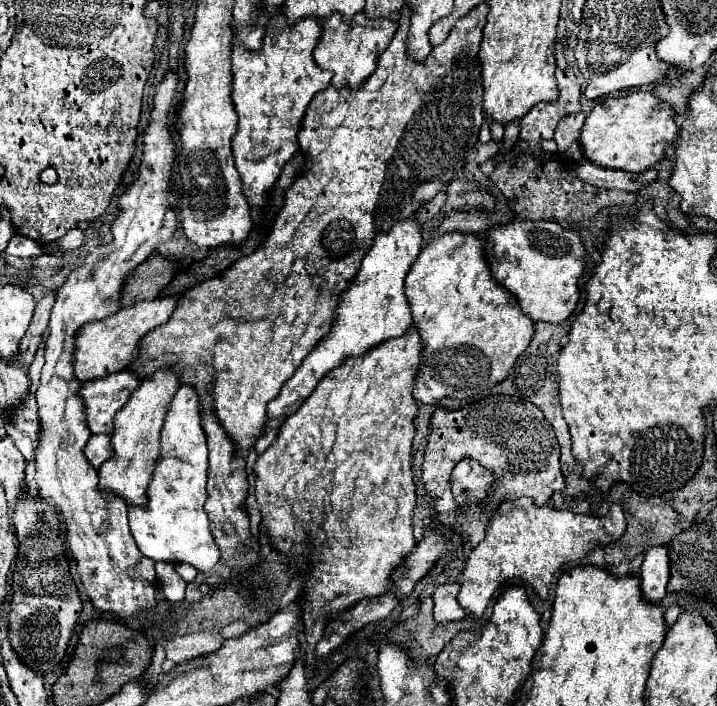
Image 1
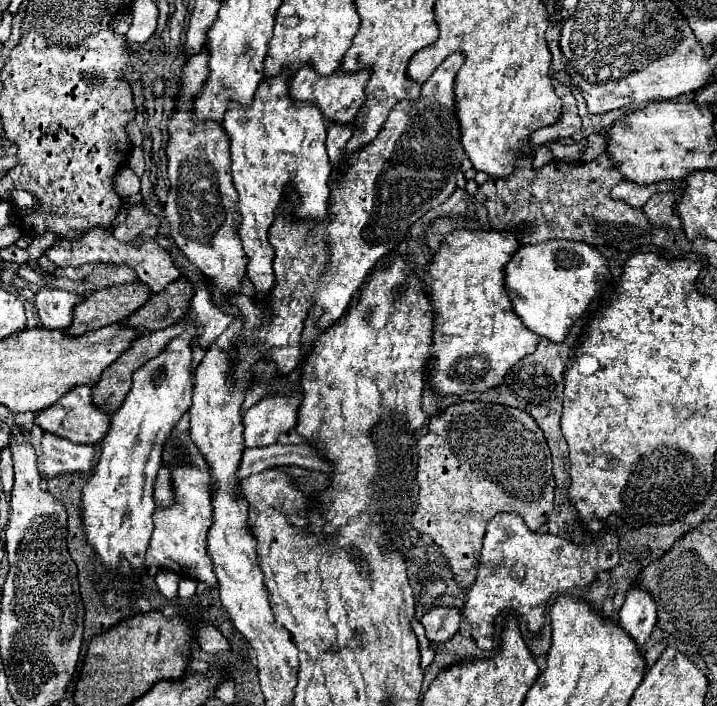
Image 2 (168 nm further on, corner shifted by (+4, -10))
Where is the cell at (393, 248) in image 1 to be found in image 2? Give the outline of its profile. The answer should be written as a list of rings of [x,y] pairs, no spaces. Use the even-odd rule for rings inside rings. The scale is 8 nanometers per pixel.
[[[300,394],[266,396],[246,412],[244,418],[244,446],[262,448],[278,440],[282,432],[296,426]]]

